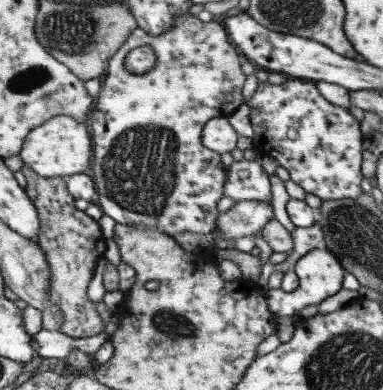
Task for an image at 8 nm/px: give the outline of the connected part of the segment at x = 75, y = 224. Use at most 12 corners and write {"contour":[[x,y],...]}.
{"contour":[[21,171],[40,219],[59,331],[106,324],[87,288],[107,239],[66,178]]}

